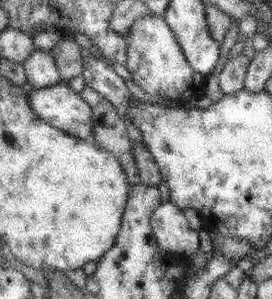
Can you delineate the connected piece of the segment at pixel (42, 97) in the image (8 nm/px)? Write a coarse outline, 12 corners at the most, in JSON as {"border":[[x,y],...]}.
{"border":[[64,81],[32,88],[39,119],[87,143],[91,108]]}

